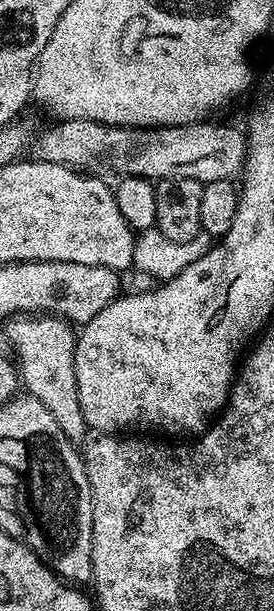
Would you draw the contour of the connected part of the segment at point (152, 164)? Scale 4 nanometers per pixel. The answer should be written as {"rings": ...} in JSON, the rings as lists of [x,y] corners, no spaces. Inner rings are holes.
{"rings":[[[58,120],[55,123],[55,128],[50,128],[44,131],[40,136],[35,135],[32,140],[32,156],[35,160],[43,160],[45,164],[64,164],[67,168],[75,170],[89,169],[90,160],[110,160],[112,167],[118,171],[118,174],[125,174],[128,176],[144,176],[151,182],[159,180],[171,180],[172,178],[192,178],[202,185],[208,182],[216,182],[217,180],[230,180],[237,177],[242,171],[244,157],[246,154],[246,138],[241,127],[229,128],[226,124],[210,124],[214,122],[199,122],[197,124],[179,124],[172,128],[151,128],[149,130],[144,128],[115,128],[112,124],[101,124],[95,120]]]}

